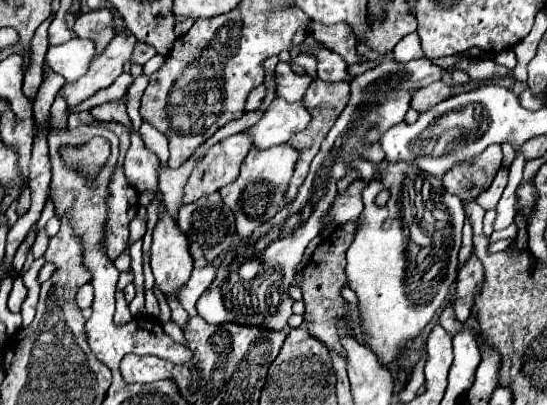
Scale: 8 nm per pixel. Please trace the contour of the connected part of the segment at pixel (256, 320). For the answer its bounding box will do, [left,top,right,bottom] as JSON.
[196,52,444,332]

